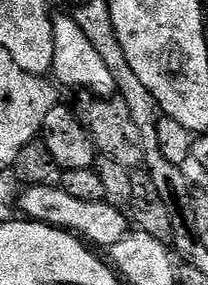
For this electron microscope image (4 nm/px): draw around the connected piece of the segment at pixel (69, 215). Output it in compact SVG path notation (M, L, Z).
M28 186L23 191L20 208L27 219L38 224L49 224L52 228L63 228L65 232L83 238L97 249L110 250L130 231L129 217L121 209L104 202L82 202L71 194L66 194L66 190L54 186Z

